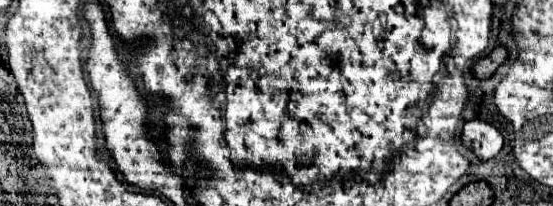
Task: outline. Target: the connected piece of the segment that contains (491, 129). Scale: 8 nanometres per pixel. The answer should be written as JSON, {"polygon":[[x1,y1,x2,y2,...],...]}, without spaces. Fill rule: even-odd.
{"polygon":[[472,119,472,121,464,123,460,139,470,151,474,151,474,155,480,161,488,161,488,159,496,157,504,145,502,133,494,125,480,121,480,119]]}

